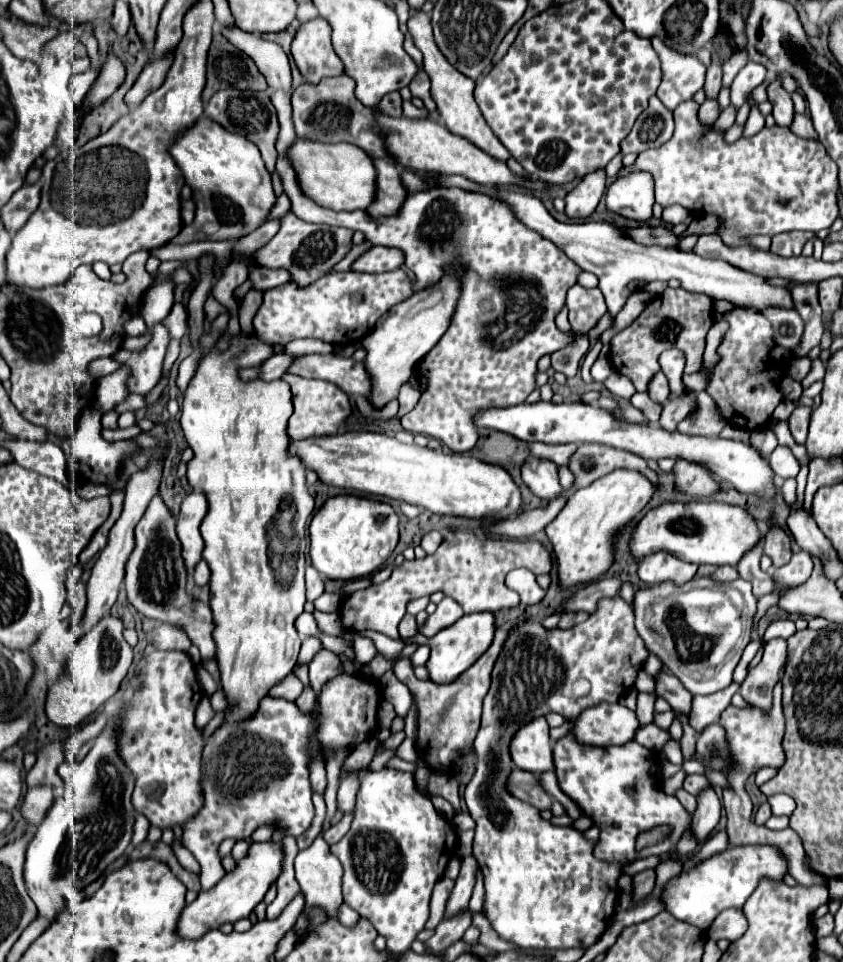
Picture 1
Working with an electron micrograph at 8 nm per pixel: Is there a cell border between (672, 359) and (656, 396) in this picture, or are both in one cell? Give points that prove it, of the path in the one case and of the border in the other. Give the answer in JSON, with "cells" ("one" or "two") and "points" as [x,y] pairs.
{"cells":"two","points":[[661,371],[663,371],[666,374],[666,377],[669,381],[669,386],[672,388],[672,395],[670,395],[670,399]]}

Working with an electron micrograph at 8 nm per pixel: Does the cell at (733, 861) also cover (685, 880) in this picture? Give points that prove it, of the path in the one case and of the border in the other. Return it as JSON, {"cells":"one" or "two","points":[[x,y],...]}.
{"cells":"one","points":[[711,888]]}

